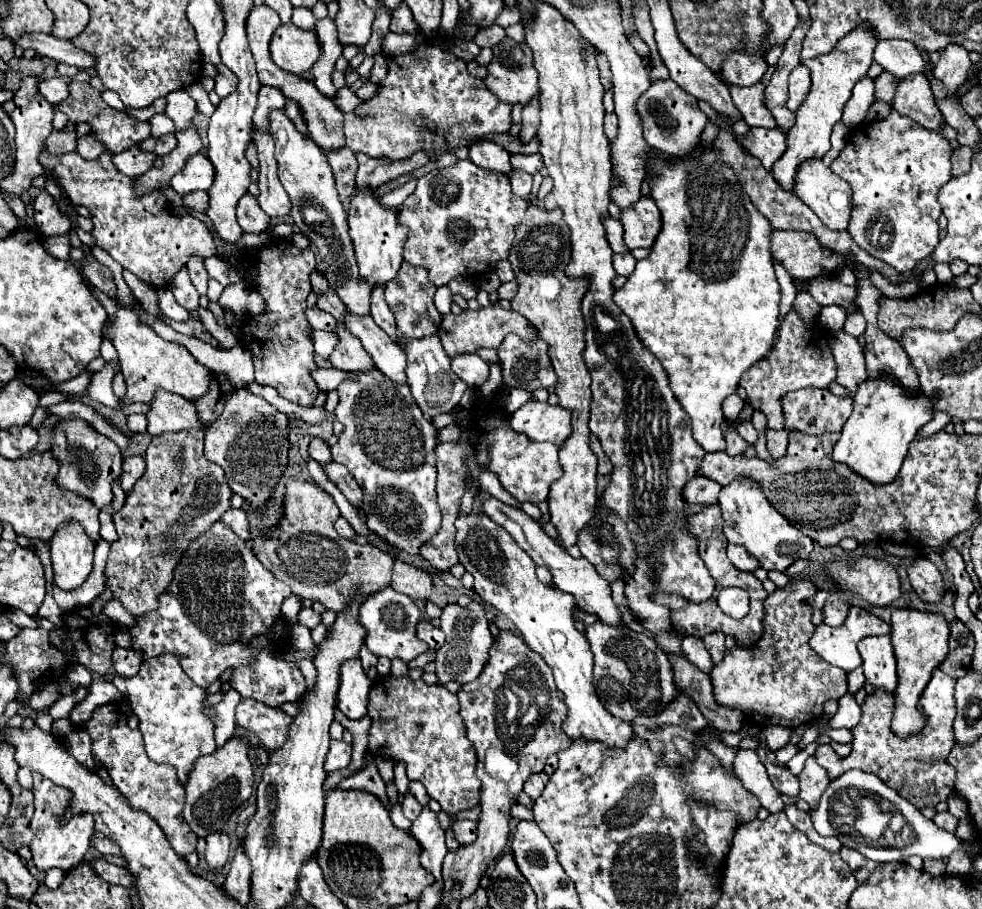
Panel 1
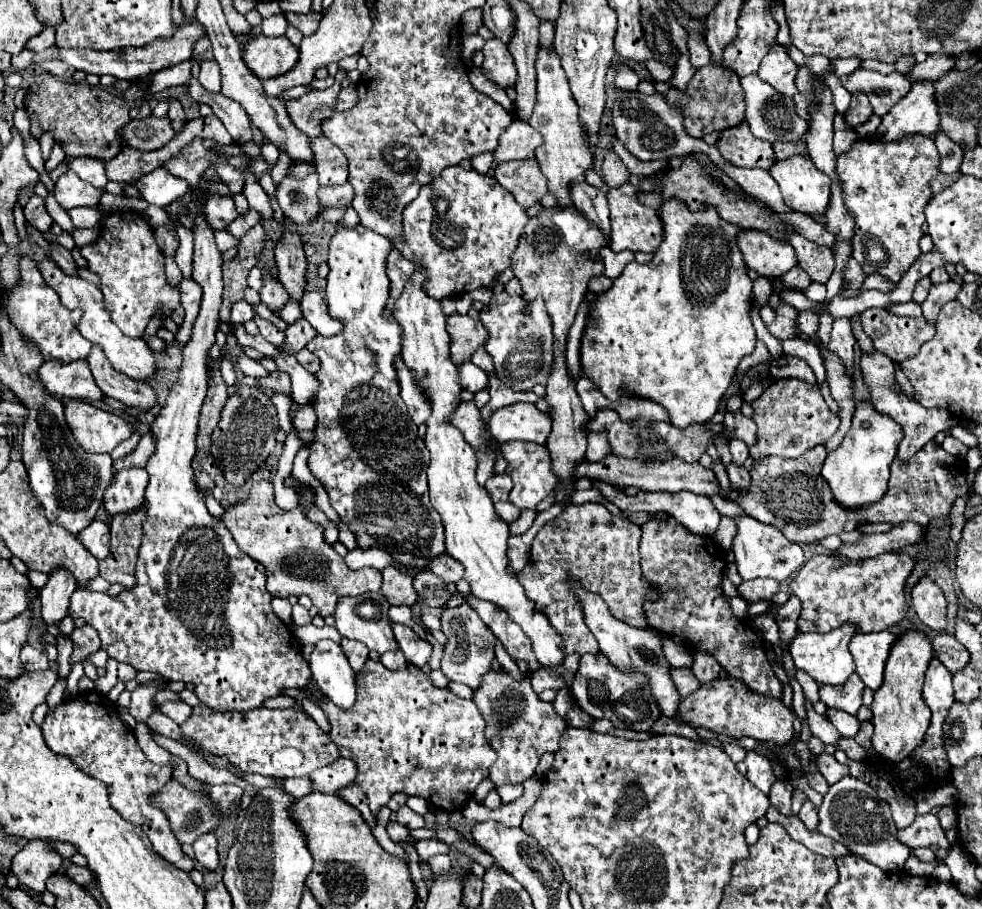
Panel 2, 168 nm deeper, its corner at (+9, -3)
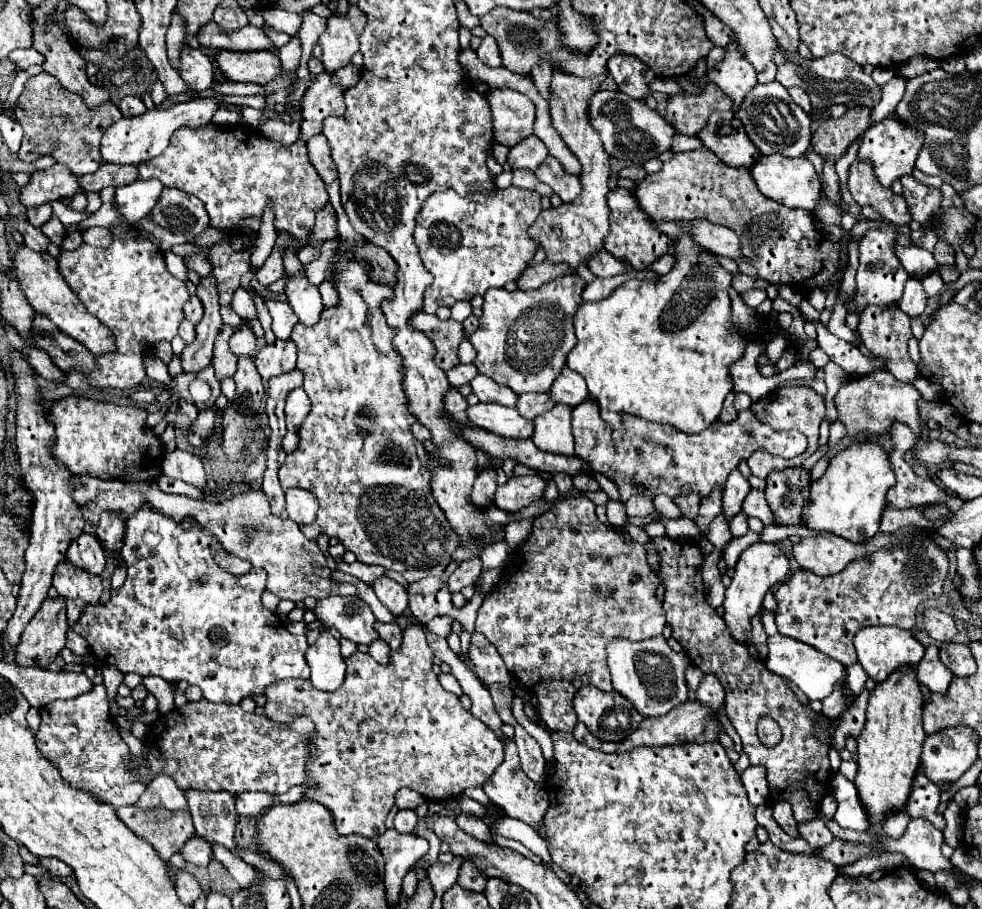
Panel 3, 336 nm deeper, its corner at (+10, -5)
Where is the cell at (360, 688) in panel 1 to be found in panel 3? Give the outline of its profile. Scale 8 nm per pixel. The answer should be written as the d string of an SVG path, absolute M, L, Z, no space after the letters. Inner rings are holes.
M323 631L315 645L305 653L311 667L311 683L319 691L337 691L345 681L345 659L341 657L339 641Z

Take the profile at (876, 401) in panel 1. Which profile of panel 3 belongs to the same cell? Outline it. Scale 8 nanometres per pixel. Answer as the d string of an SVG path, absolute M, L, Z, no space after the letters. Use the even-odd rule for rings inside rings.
M861 439L839 451L827 471L811 483L809 505L805 507L805 525L815 531L831 531L847 541L863 543L879 531L885 509L885 493L895 485L895 473L889 453L883 445Z

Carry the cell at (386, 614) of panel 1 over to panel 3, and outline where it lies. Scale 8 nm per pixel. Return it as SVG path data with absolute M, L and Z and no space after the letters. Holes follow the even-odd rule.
M327 597L325 601L317 601L313 611L317 619L323 621L321 627L335 627L343 637L355 643L371 645L381 639L373 627L373 611L359 597Z

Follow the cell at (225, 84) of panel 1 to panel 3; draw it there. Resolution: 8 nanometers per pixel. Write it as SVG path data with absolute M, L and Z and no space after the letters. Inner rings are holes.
M187 47L181 59L181 79L195 91L207 91L213 85L213 63L201 49Z

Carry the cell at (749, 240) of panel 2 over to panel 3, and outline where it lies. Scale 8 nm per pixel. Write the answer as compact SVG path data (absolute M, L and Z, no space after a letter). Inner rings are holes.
M655 221L655 225L663 233L667 233L671 239L675 239L683 229L691 229L691 233L695 235L695 241L699 241L699 245L711 249L715 255L743 259L739 237L723 225L713 225L709 221L669 221L669 223Z

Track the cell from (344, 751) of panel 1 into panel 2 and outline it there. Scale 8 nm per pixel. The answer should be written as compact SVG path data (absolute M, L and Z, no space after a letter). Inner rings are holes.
M206 703L194 707L192 717L180 725L182 745L194 753L226 757L238 773L258 773L272 777L304 777L314 769L334 763L340 755L332 739L316 721L296 709L252 709L252 711L216 711Z

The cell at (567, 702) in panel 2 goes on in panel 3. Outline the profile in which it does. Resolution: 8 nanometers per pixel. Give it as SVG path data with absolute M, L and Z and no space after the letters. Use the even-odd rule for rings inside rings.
M565 497L535 519L527 543L511 553L495 593L491 593L477 611L475 627L497 647L511 675L515 675L527 691L537 693L545 727L573 733L578 723L572 703L575 691L583 685L597 685L605 691L613 689L603 653L607 641L611 637L647 639L663 631L665 609L657 599L657 587L659 579L649 567L647 551L641 543L603 525L589 499Z

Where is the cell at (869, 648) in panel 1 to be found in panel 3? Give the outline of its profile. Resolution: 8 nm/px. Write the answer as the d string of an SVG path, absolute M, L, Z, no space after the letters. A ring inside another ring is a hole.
M863 627L855 637L853 637L855 649L857 649L857 661L859 665L865 669L865 673L869 675L869 679L881 683L883 679L887 679L889 673L893 673L895 669L903 667L903 665L911 665L915 667L923 653L925 647L911 635L911 631L899 629L899 627Z

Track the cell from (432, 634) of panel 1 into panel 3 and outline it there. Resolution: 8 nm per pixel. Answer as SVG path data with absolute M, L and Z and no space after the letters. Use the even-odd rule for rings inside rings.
M377 623L375 629L377 629L377 633L381 635L381 639L389 643L389 647L391 647L393 651L401 649L403 631L401 631L401 627L399 627L397 623Z

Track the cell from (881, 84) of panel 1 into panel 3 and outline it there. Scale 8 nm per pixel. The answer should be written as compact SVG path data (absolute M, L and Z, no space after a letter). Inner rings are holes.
M853 107L853 109L847 109L847 113L839 119L813 121L811 131L815 133L815 137L811 137L811 145L815 153L819 153L821 157L833 157L833 161L837 161L847 151L847 147L869 127L869 113L871 111L867 107Z

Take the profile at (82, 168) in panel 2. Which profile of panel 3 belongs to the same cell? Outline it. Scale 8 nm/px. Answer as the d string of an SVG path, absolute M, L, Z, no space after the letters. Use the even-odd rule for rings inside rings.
M55 163L43 171L35 171L31 175L31 183L21 189L21 203L25 207L35 207L41 203L49 203L61 197L69 197L83 191L79 185L79 177L67 169L67 165Z

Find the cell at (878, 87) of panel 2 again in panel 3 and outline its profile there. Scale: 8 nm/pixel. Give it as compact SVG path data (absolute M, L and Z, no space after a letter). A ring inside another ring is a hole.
M779 47L777 55L775 55L775 63L779 63L779 75L777 81L783 87L803 87L807 91L807 95L811 97L811 105L835 105L835 103L857 103L857 105L865 105L869 109L873 109L879 101L881 101L881 85L877 85L873 81L871 75L867 75L863 71L861 65L857 65L855 61L843 57L843 55L827 55L821 59L803 59L799 57L791 57L791 61L787 61L783 57L783 49Z

